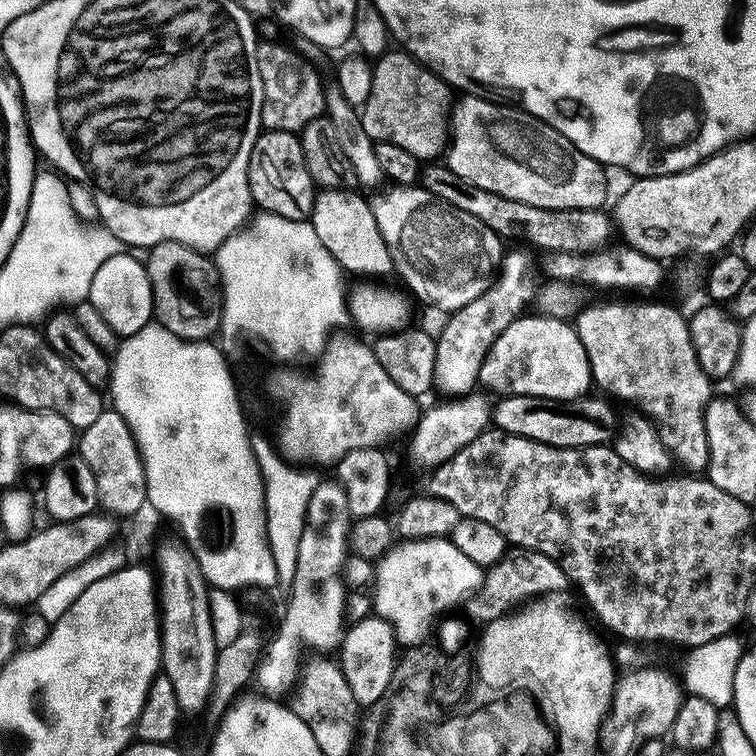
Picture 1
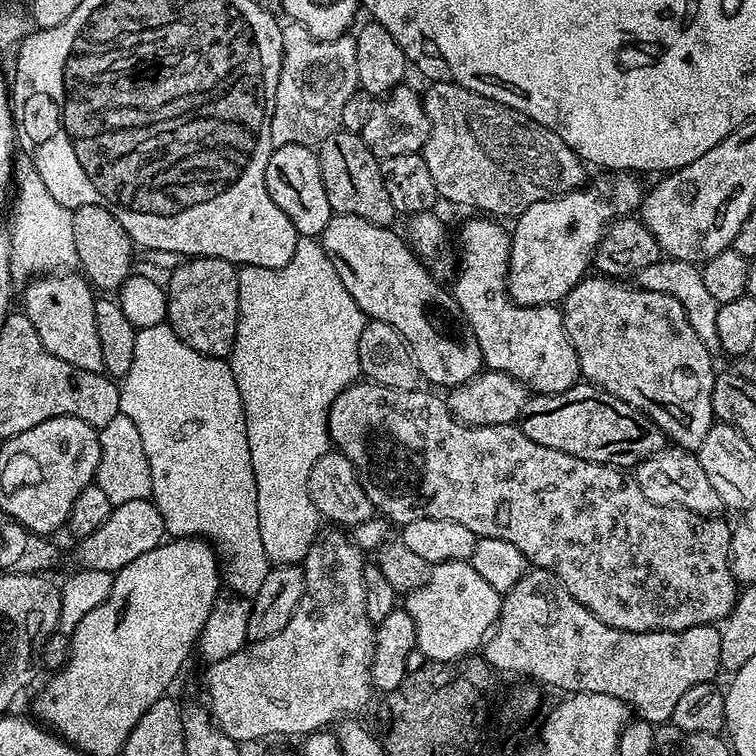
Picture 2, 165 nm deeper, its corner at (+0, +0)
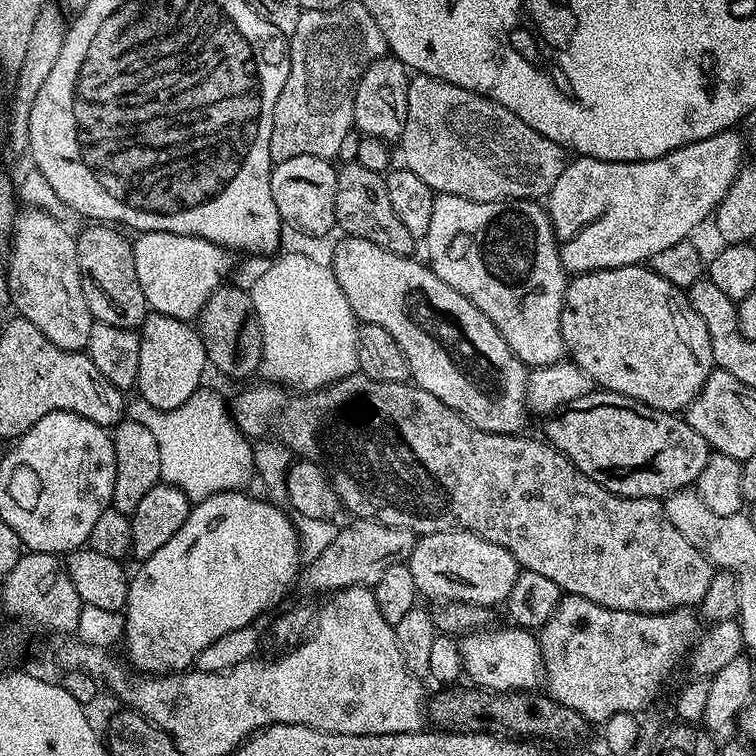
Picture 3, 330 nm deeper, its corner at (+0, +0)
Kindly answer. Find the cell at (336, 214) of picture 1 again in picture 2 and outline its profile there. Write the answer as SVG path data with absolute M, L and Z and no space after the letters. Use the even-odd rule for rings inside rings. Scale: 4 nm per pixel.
M336 214L323 230L322 243L330 262L334 262L334 270L338 270L338 278L342 278L342 286L350 290L350 298L354 298L365 317L394 326L396 333L411 348L416 367L425 381L441 384L444 390L454 389L480 376L485 367L481 337L468 323L464 309L456 301L455 295L449 289L447 292L440 285L443 283L421 264L420 257L412 251L405 237L392 231L391 227L383 228L354 214Z

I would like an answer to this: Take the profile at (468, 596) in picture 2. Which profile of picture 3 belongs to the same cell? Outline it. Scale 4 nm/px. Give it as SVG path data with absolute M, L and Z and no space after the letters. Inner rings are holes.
M507 626L508 628L489 627L487 630L470 632L459 641L463 671L471 683L489 692L532 692L545 683L544 655L540 653L539 639L529 629Z

